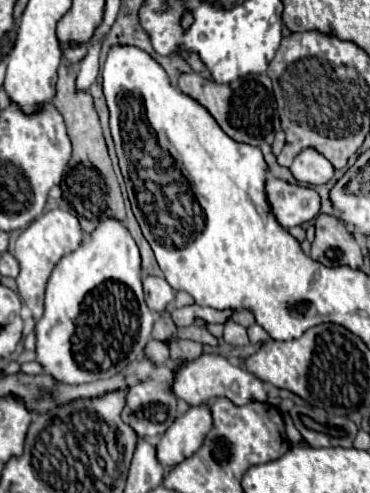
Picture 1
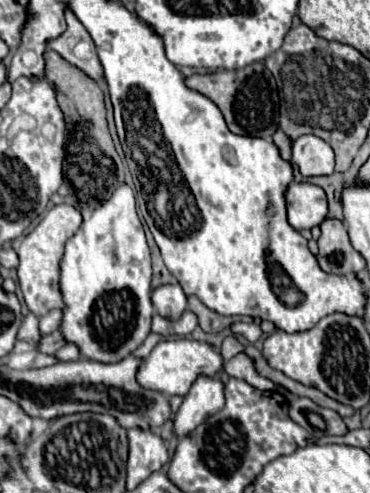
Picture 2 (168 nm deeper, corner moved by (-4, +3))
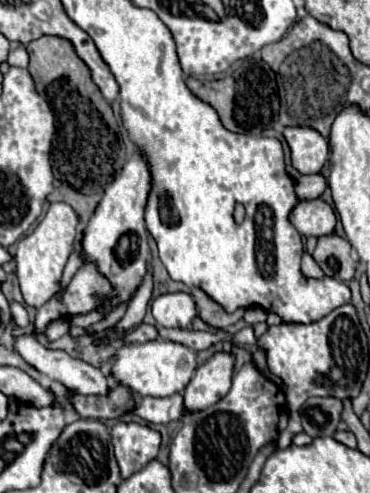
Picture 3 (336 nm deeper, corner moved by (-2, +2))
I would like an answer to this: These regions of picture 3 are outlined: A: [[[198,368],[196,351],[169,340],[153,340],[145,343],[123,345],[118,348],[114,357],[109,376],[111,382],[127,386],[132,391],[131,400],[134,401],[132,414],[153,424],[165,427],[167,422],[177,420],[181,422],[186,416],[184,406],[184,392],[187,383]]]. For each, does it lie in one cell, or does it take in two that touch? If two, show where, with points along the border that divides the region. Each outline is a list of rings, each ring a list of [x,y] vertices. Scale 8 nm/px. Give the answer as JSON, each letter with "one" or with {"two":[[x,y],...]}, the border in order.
{"A":{"two":[[132,393],[136,392],[141,395],[150,396],[166,396],[175,392],[181,393]]}}

